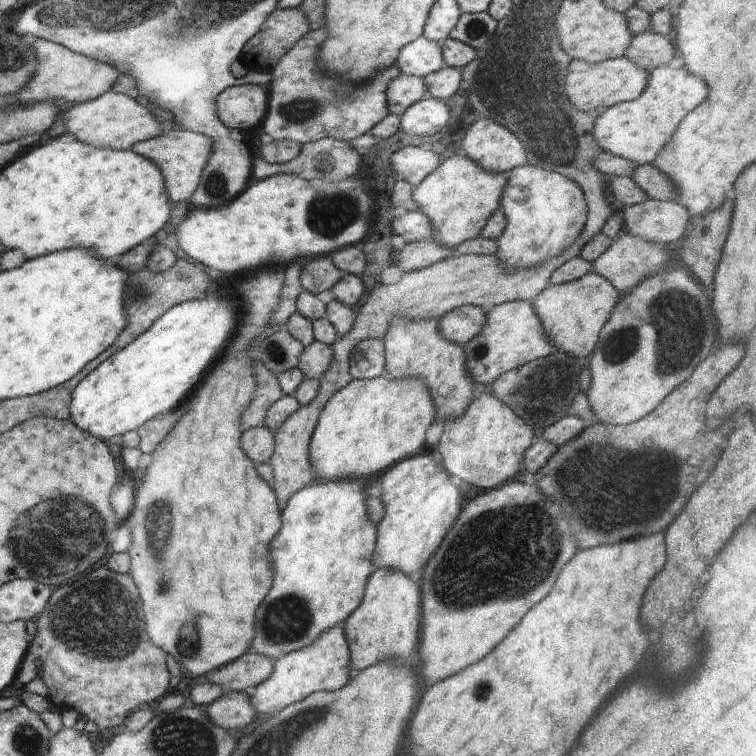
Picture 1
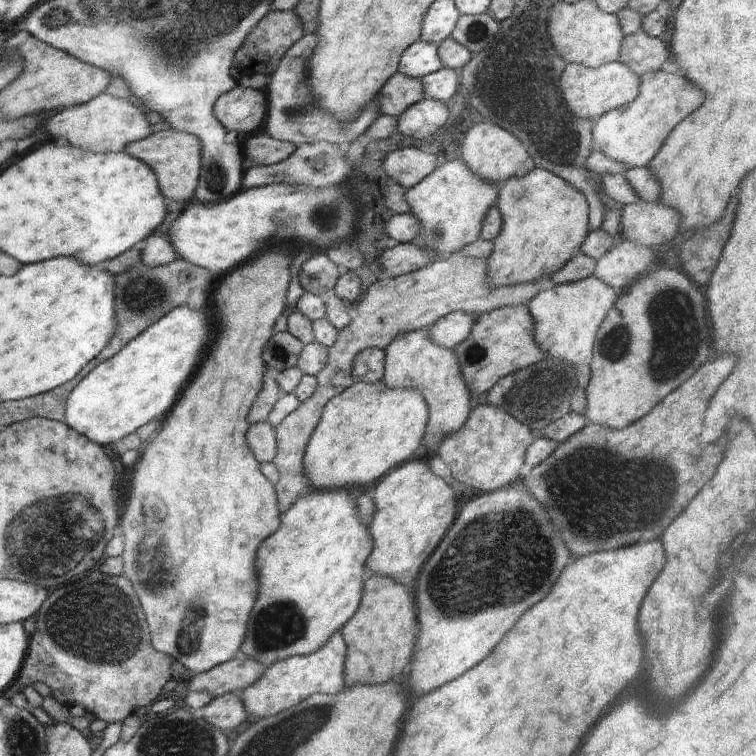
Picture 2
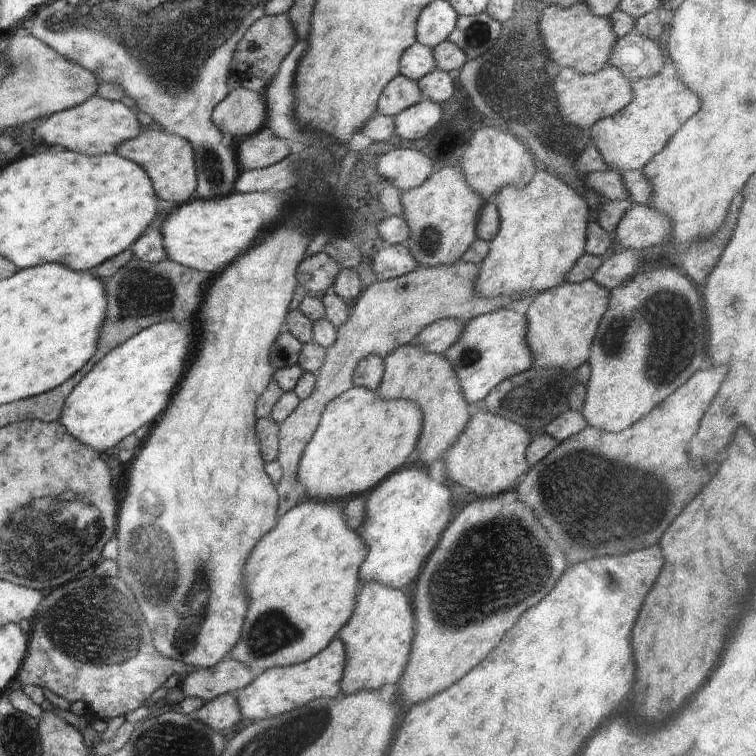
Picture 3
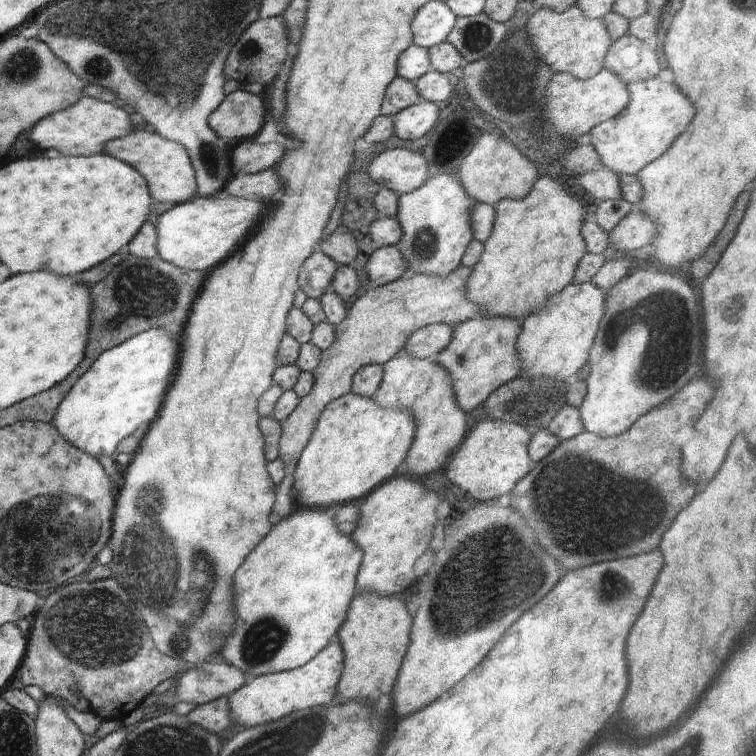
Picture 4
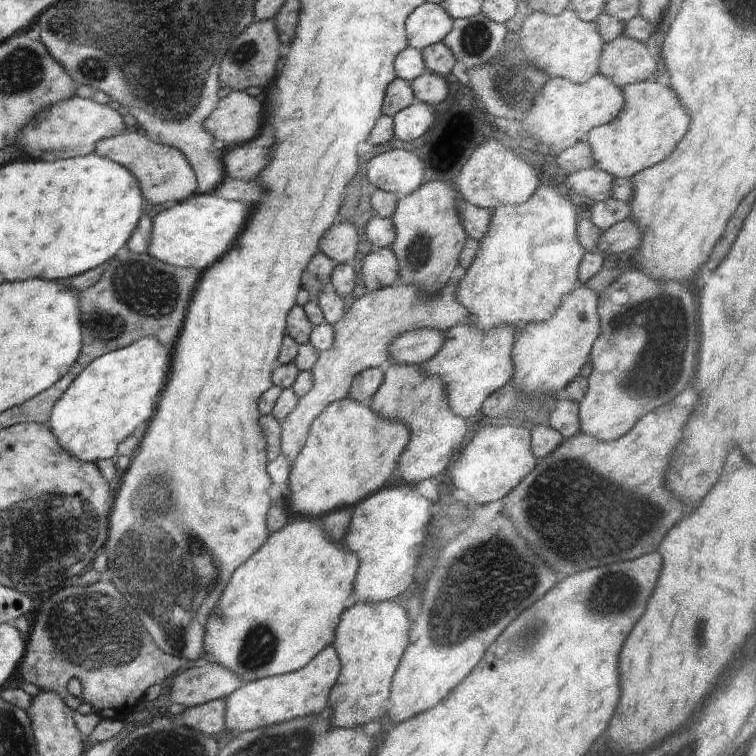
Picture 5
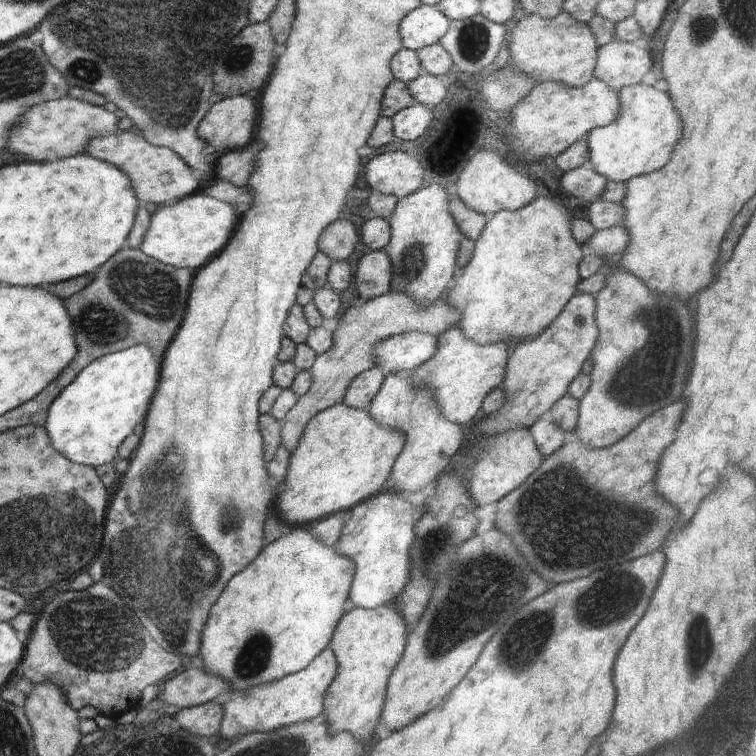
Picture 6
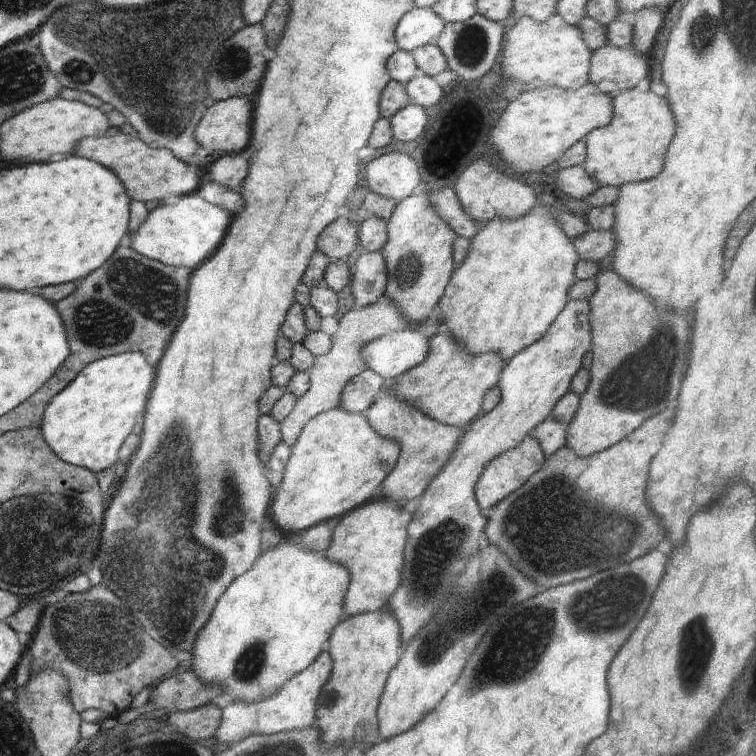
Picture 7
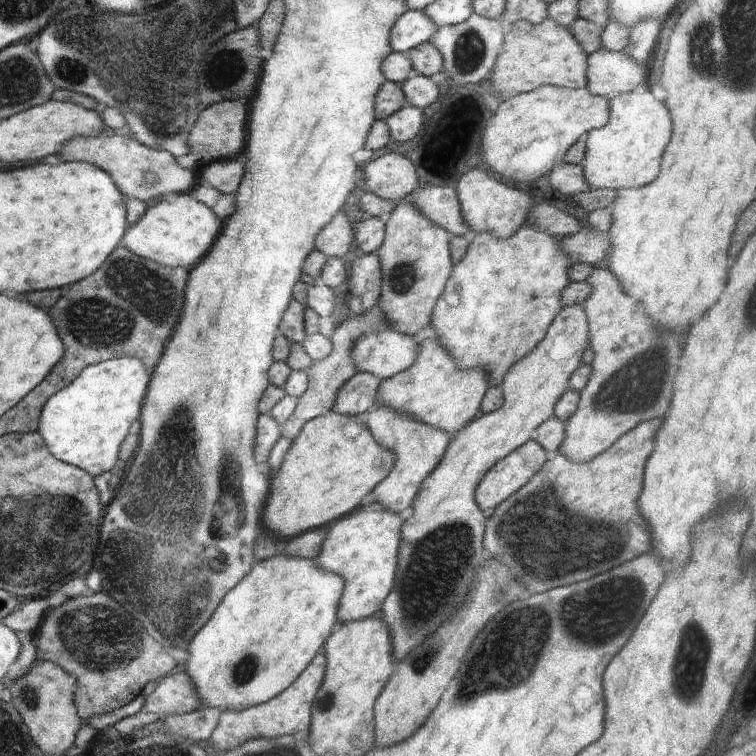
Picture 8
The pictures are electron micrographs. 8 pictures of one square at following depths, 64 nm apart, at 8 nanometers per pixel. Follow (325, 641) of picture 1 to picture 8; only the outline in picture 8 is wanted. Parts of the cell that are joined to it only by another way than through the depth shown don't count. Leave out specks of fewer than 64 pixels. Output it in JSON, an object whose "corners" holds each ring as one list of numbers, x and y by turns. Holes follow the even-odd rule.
{"corners":[[322,648,314,656,314,660,308,664,308,668,278,696,274,696,268,702,238,712,236,710,221,711,218,724,208,740,209,744,214,747,214,750,234,750,255,738,302,735,304,730,310,727,310,710,312,710,314,697,324,680,324,672,326,672,326,656]]}

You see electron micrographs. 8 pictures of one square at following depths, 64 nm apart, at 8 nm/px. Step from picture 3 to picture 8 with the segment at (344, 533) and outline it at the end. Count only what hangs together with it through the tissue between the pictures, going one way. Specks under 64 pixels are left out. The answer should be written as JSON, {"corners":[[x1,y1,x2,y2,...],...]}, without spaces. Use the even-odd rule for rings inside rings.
{"corners":[[281,551,280,554,274,556,274,558,270,558,270,560,263,560,262,562,255,560,252,570,249,570,249,573,222,598,212,616,195,633,194,638,190,640,190,644,186,648,189,654,189,658,185,664,186,674,192,678,192,682,196,686,196,692,198,692,198,698,200,698,200,708,219,708,221,711,236,710,238,712,258,706,263,702,268,702,274,696,278,696,280,692,284,692,284,689,288,688,308,668,308,664,314,660,314,656,318,654,318,650,324,647,324,642,332,634,334,624,339,621,338,602,340,602,343,588,344,578,338,576,338,574,332,574,332,572,326,572,326,570,318,568,315,560,292,558,292,556,284,558,281,555]]}

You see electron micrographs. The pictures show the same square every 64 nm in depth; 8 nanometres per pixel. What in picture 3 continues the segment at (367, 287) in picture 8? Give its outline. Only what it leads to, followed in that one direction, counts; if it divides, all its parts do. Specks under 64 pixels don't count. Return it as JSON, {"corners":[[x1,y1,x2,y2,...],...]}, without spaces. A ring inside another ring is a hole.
{"corners":[[405,244,383,246,372,257,372,270,379,280,390,280,418,268,418,260]]}

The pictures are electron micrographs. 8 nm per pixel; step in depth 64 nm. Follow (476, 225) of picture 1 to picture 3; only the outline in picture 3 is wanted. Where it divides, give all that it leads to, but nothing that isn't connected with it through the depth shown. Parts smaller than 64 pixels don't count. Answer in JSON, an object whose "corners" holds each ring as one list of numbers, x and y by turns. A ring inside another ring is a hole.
{"corners":[[438,164,424,184,402,191,400,196,400,202,404,206,402,218,408,222,410,228,406,245,418,260,418,268,460,262,462,254,477,238,476,222,485,202,482,196,478,196,470,188,459,167,450,167,449,164,445,164,445,167]]}

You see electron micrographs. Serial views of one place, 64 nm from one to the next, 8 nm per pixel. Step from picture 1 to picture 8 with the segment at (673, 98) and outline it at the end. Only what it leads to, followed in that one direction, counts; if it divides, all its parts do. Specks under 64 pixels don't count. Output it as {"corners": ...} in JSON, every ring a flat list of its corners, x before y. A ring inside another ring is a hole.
{"corners":[[636,90,628,94,620,94,609,100,610,114,606,126,592,129,587,133,586,154,582,162,586,182,592,190,624,190,624,188,638,188,644,186,660,174,660,160,666,144,670,142,672,134,672,120,666,104,658,98,654,98,652,91,638,92]]}

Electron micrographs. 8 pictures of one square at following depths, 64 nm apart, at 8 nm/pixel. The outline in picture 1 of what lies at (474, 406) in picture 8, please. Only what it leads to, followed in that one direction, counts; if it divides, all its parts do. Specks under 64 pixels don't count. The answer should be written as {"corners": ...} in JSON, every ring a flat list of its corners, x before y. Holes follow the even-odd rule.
{"corners":[[516,301,491,307,486,312,486,324,474,338,462,345,466,370,472,376,474,384,488,385,509,370,528,364,532,360,542,358,556,351,548,334,538,320,538,314,532,303]]}

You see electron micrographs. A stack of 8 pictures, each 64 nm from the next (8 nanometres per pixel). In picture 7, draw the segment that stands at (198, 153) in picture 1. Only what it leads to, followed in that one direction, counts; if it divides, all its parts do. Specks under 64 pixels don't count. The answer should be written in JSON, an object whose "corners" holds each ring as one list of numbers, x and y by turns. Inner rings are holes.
{"corners":[[120,131,115,136,96,136,82,138,76,144,72,155,78,158,88,158,110,168,120,182,124,184,131,200,145,202,167,202,180,196,196,192,198,175,196,169,184,161,178,160,171,150,152,148,144,144,140,138]]}

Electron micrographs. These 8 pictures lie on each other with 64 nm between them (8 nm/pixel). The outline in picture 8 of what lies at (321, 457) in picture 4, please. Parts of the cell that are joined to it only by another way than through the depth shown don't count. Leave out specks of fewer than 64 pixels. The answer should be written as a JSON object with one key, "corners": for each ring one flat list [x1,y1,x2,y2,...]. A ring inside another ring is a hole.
{"corners":[[335,412,319,415,304,424,298,438,292,441,284,460,278,468,278,476,270,479,269,492,266,498,265,510,266,526,278,536,298,536,308,530,316,530,322,526,332,525,344,515,356,511,364,496,368,496,376,486,392,472,394,468,394,454,386,446,378,444,367,425,361,425,360,434,356,438,348,436,344,430,350,422,358,423,353,416,346,416]]}

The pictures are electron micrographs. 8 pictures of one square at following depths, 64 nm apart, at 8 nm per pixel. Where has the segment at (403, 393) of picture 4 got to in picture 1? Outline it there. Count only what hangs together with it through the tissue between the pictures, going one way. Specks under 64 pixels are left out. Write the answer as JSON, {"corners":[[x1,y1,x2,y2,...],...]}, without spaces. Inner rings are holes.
{"corners":[[398,316,390,322,388,334,384,338,386,370,385,375,390,378,408,378,416,376,424,380,426,388,430,390,434,410,436,410,436,424,443,424,446,420,458,420,466,414,468,406,474,399,474,382,466,370,464,350,461,345,448,342,438,330,439,318,420,318,408,320]]}

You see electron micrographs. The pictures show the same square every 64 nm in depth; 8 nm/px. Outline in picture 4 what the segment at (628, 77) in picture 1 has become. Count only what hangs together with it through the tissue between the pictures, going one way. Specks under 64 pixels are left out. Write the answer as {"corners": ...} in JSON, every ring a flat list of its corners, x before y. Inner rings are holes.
{"corners":[[600,70,588,80,574,78,568,72,556,73,556,76,548,84,548,98,544,104,544,128,546,134,550,134,546,140,552,140,556,144,562,144,564,138,577,141,586,140,590,129,601,122,608,122,610,118,616,118,626,106,628,106,628,88,614,72]]}

